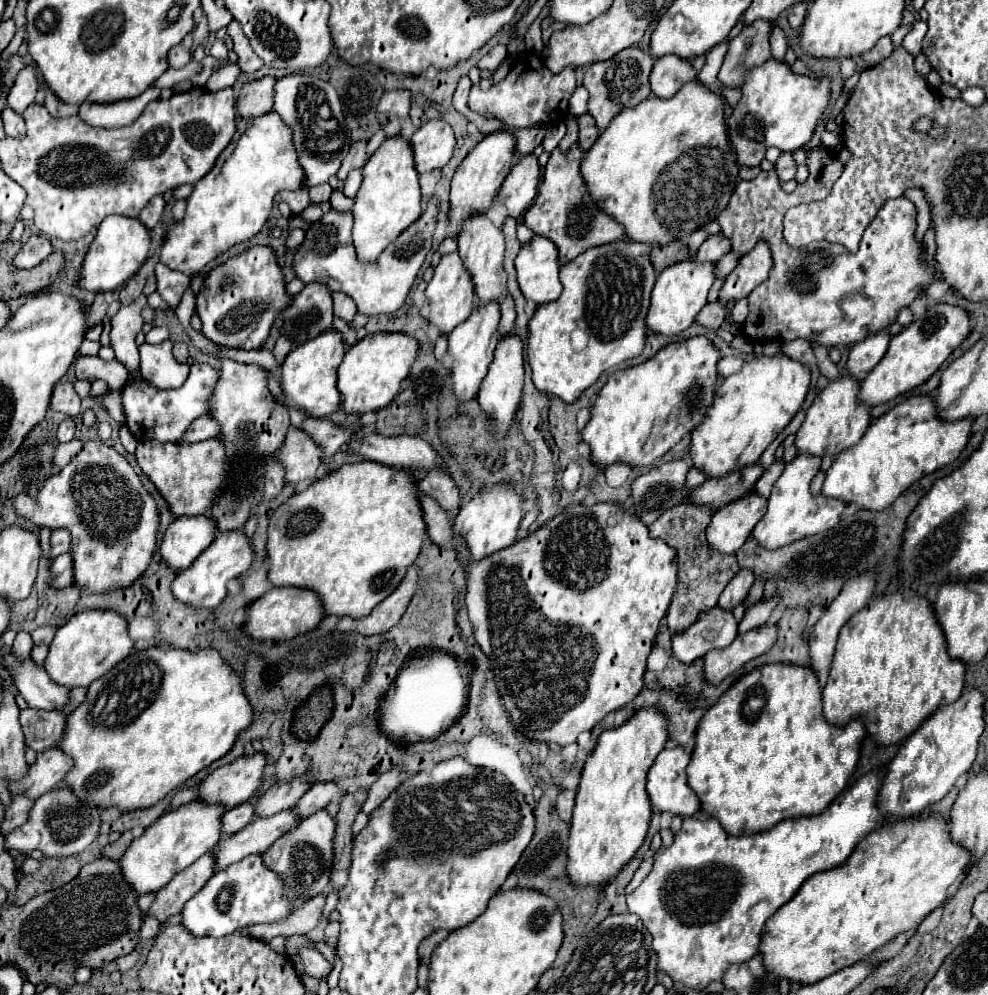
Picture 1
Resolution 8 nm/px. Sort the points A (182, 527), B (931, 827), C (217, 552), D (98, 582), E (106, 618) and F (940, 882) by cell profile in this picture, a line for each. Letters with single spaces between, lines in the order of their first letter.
A
B F
C
D
E

